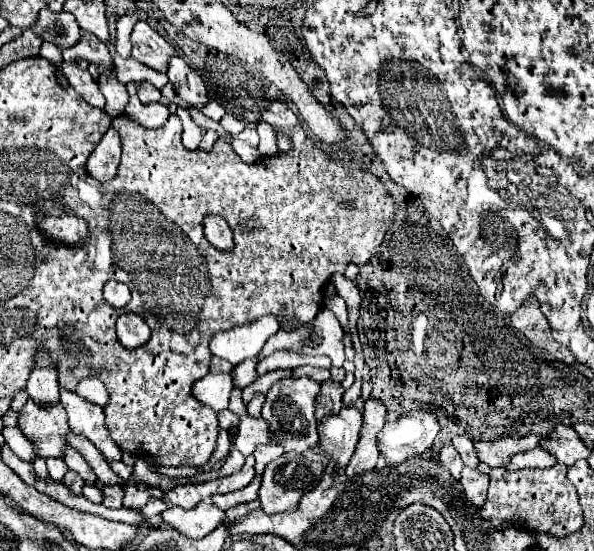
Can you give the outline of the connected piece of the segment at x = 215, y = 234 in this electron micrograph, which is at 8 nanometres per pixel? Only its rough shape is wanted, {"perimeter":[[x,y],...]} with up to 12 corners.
{"perimeter":[[223,217],[203,219],[207,241],[217,249],[233,249],[233,231]]}

